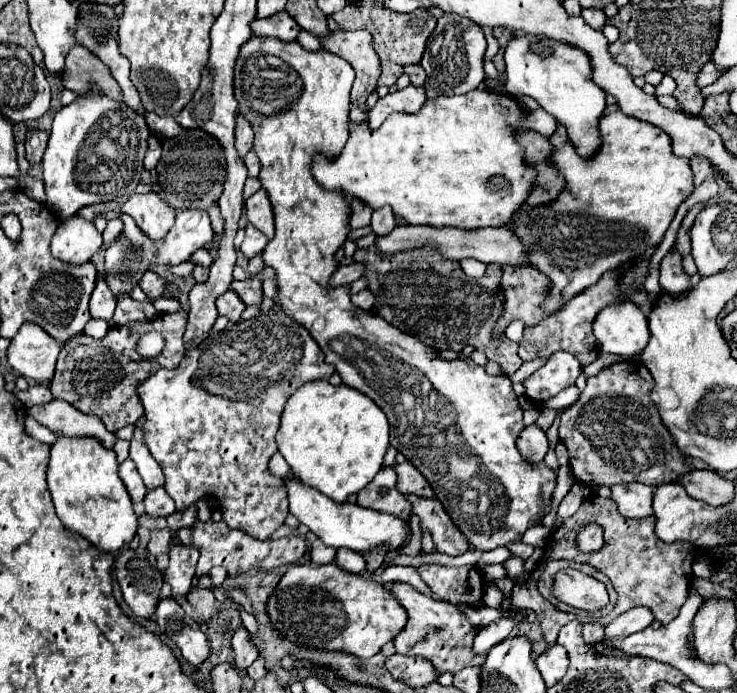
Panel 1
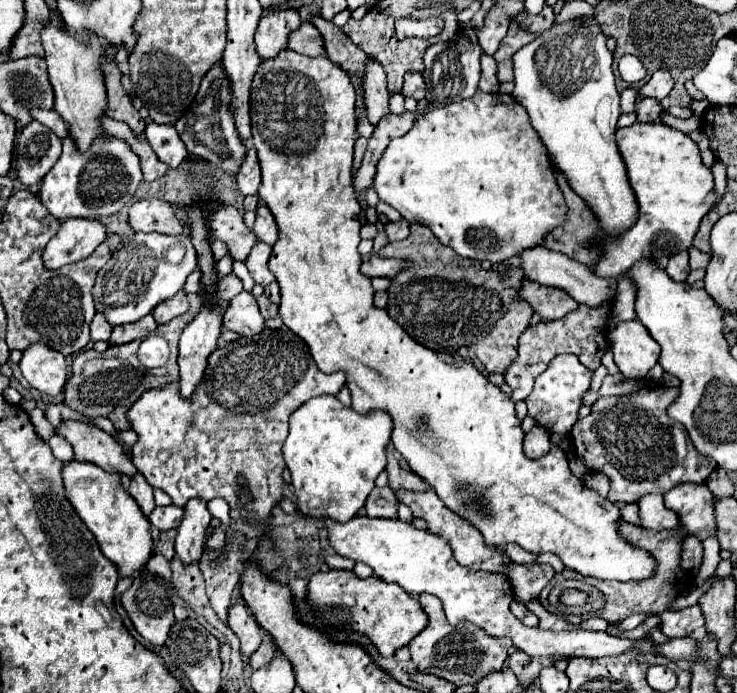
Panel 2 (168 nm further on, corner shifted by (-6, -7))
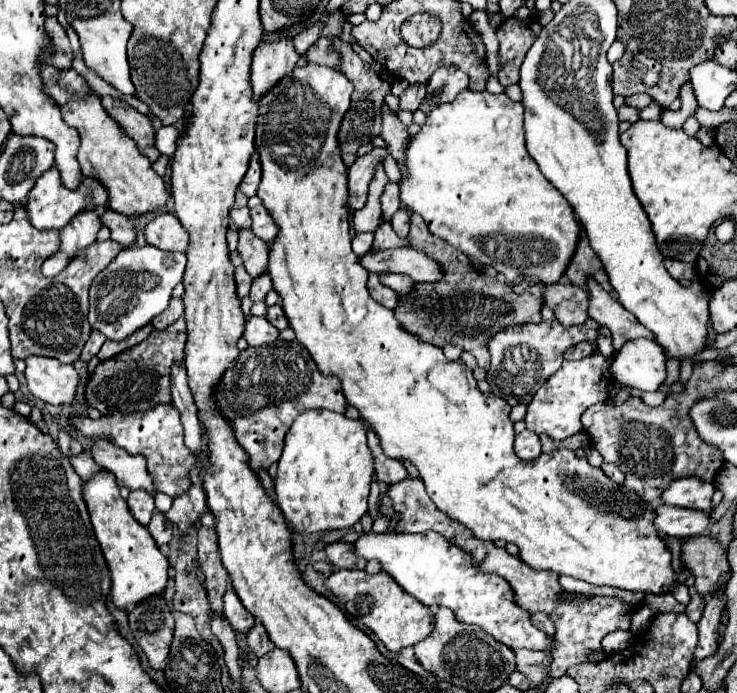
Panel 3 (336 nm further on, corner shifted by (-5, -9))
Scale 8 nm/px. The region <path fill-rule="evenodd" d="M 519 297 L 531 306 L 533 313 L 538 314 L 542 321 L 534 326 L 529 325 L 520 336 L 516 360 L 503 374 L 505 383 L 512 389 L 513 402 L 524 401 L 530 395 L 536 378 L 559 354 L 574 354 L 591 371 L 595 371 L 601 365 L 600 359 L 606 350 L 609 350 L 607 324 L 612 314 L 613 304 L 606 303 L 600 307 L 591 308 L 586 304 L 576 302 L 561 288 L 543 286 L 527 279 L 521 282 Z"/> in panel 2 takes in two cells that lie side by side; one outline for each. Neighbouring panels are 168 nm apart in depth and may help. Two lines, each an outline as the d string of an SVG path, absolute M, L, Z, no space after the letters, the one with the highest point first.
M527 279L521 282L519 297L531 306L533 313L538 314L542 321L564 318L579 305L579 302L561 288L543 286Z
M579 303L576 310L572 310L564 318L552 321L541 321L534 326L529 325L520 336L517 344L517 357L513 364L503 374L505 383L512 389L513 402L525 400L533 390L534 381L546 370L550 361L559 354L574 354L588 370L595 371L600 365L600 359L609 350L607 339L607 324L612 314L613 304L606 303L600 307L591 308Z

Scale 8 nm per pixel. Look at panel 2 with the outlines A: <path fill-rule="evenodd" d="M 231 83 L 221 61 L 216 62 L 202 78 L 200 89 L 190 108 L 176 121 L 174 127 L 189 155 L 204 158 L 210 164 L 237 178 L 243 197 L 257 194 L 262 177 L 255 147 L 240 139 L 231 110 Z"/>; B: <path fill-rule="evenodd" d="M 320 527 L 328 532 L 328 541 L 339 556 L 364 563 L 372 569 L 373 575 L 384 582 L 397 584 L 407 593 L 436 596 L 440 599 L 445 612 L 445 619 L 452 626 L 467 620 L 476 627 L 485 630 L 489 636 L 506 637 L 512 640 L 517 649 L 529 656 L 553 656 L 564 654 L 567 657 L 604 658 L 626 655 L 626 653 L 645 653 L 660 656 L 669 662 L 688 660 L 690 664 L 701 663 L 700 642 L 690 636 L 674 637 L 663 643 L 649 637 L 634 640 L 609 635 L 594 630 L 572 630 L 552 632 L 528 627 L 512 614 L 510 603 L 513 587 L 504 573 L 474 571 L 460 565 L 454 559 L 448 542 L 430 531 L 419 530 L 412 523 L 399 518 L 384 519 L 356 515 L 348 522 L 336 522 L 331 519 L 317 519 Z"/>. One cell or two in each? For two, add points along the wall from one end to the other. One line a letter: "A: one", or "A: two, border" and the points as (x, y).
A: two, border (248, 145), (243, 161), (237, 177)
B: one

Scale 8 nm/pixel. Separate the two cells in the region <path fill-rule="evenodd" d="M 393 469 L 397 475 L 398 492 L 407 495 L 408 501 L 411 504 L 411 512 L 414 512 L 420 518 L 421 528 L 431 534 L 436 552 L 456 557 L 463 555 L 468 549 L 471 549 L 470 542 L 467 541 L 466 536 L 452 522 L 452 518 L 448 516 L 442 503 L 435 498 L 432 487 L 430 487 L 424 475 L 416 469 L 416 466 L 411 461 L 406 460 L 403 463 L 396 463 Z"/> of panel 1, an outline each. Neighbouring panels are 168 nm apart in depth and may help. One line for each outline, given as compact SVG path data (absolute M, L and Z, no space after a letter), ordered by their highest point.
M411 461L396 463L393 469L397 475L398 492L404 495L413 494L419 497L435 498L432 487Z
M413 494L407 495L407 498L411 512L420 518L421 528L431 534L436 552L456 557L471 549L470 542L452 522L438 499Z

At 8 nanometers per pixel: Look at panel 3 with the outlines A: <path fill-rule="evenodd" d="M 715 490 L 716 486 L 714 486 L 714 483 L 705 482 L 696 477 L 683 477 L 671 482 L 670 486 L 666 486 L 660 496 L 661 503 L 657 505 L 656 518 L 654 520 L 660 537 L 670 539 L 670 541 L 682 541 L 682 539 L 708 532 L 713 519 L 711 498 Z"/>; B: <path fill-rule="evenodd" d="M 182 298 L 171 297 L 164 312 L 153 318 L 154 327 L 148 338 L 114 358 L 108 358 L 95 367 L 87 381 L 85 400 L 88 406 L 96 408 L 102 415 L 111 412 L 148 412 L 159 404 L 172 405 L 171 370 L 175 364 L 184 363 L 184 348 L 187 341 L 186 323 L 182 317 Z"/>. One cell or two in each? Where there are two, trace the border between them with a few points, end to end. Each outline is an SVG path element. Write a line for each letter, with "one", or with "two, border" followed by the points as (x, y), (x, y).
A: two, border (661, 502), (686, 507), (711, 511)
B: two, border (182, 317), (179, 317), (162, 329), (154, 329)

